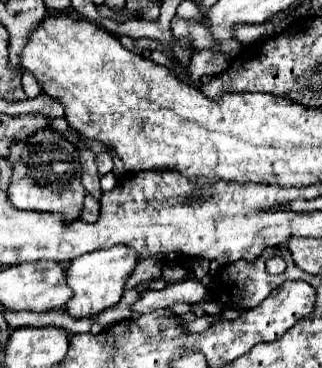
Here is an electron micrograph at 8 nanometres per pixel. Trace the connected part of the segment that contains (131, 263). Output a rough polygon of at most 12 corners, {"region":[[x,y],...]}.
{"region":[[130,247],[74,259],[66,269],[72,319],[114,307],[136,267]]}

